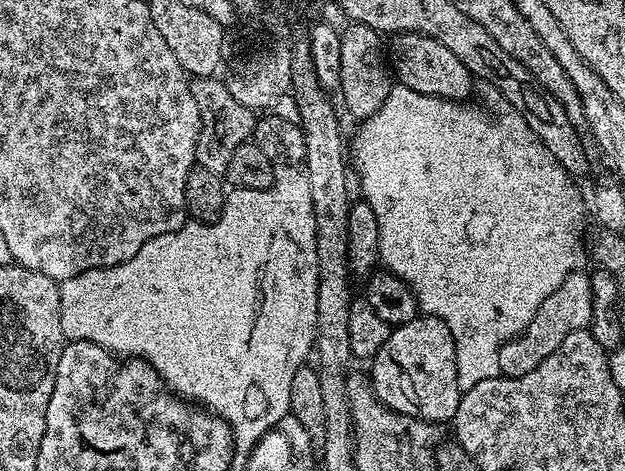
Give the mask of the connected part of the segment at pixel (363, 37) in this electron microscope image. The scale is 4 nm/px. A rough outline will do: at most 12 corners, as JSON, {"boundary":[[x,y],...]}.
{"boundary":[[341,32],[338,91],[358,121],[394,84],[381,34]]}

